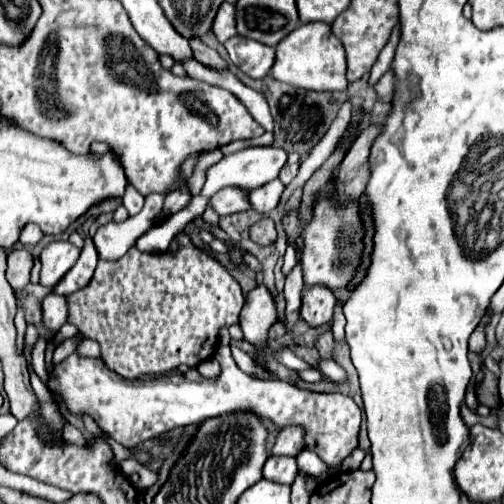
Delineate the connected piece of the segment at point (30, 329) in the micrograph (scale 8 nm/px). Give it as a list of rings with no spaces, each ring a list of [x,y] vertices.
[[[32,324],[27,325],[26,334],[25,334],[26,346],[24,347],[24,350],[23,350],[27,363],[31,363],[30,351],[31,351],[32,345],[37,341],[39,337],[40,335],[36,327]]]

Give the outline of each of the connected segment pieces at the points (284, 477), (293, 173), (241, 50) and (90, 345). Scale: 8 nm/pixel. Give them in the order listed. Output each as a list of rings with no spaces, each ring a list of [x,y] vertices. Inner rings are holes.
[[[270,455],[270,459],[264,465],[264,477],[276,483],[286,483],[292,485],[292,481],[298,475],[298,465],[296,457],[276,457]]]
[[[295,163],[291,165],[286,164],[285,166],[288,166],[288,167],[283,167],[281,169],[279,178],[282,181],[282,183],[284,183],[284,185],[287,186],[297,176],[300,163]]]
[[[234,35],[226,41],[226,49],[230,61],[252,79],[266,77],[274,65],[276,51],[268,45],[260,45],[258,41]]]
[[[84,339],[80,343],[80,347],[76,349],[76,353],[82,353],[86,357],[98,357],[100,359],[100,345],[96,345],[96,341],[92,341],[92,339]]]

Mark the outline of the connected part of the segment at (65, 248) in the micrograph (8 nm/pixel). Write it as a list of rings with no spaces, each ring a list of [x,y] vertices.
[[[56,241],[42,251],[39,259],[41,271],[39,283],[46,287],[58,285],[58,281],[76,265],[80,257],[80,249],[70,245],[68,241]]]

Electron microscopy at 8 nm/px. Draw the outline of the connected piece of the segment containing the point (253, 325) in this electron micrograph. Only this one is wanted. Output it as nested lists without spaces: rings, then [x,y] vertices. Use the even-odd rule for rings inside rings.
[[[258,285],[246,297],[244,309],[240,313],[240,327],[244,331],[244,339],[252,343],[258,351],[268,347],[268,331],[278,321],[276,299],[268,291],[266,285]]]

